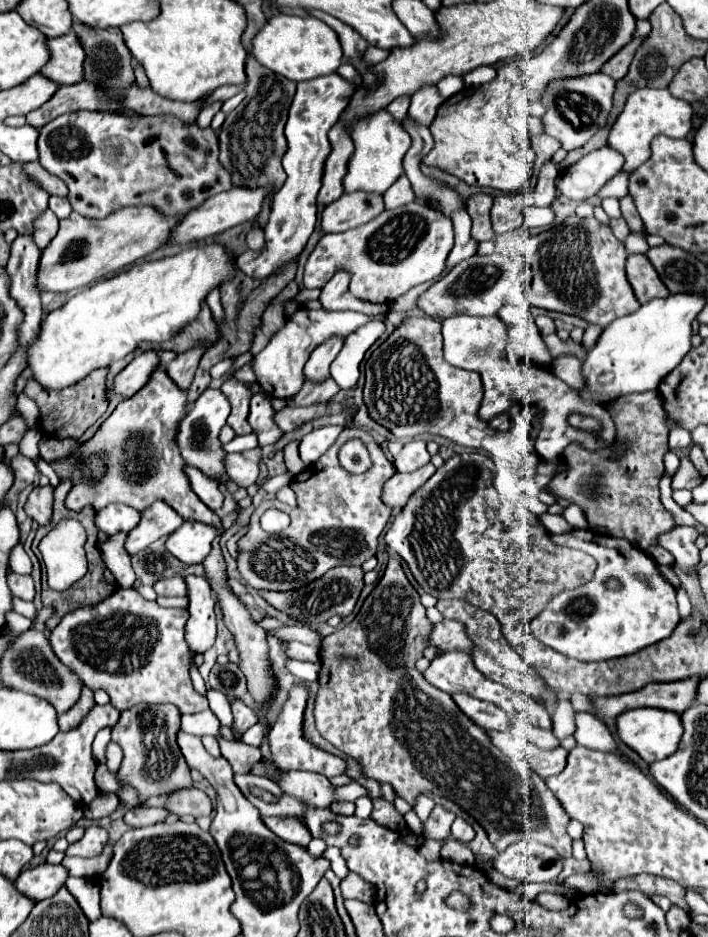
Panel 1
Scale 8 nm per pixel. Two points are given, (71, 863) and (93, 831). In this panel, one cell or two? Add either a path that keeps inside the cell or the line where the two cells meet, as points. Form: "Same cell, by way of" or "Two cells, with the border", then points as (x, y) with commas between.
Two cells, with the border (66, 856), (79, 856), (82, 858), (96, 857), (97, 855), (101, 856), (102, 852), (104, 851), (104, 848), (108, 845), (108, 842), (110, 842)

